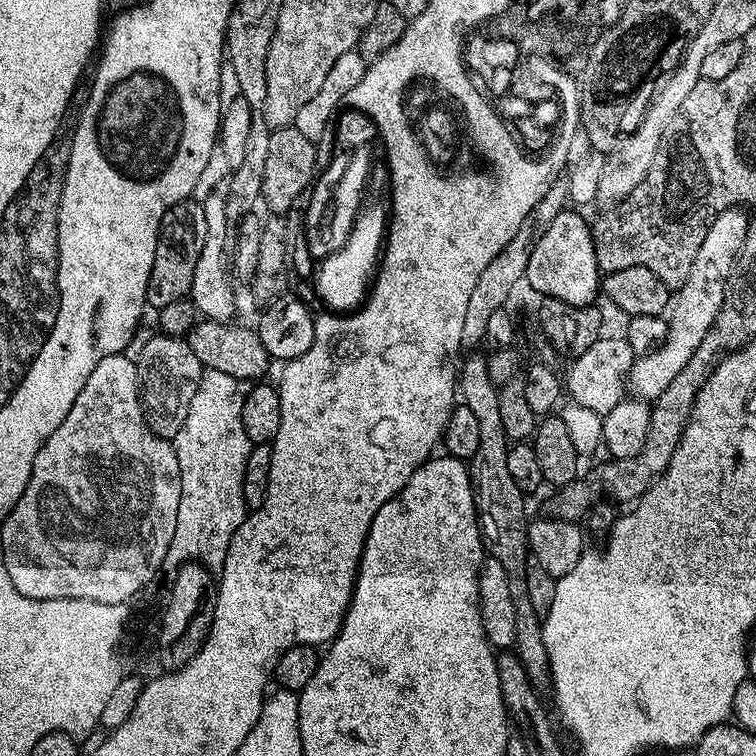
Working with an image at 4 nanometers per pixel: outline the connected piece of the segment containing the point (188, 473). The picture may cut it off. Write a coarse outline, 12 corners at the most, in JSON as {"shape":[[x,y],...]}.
{"shape":[[201,378],[164,568],[219,573],[246,515],[247,380]]}

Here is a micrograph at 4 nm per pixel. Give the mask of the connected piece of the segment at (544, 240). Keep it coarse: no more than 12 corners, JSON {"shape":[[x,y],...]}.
{"shape":[[559,212],[526,284],[589,307],[602,288],[589,221]]}

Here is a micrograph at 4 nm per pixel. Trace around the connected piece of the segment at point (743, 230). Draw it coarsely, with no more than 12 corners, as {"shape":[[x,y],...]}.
{"shape":[[749,217],[712,220],[675,293],[667,338],[637,355],[627,391],[651,402],[722,310]]}

